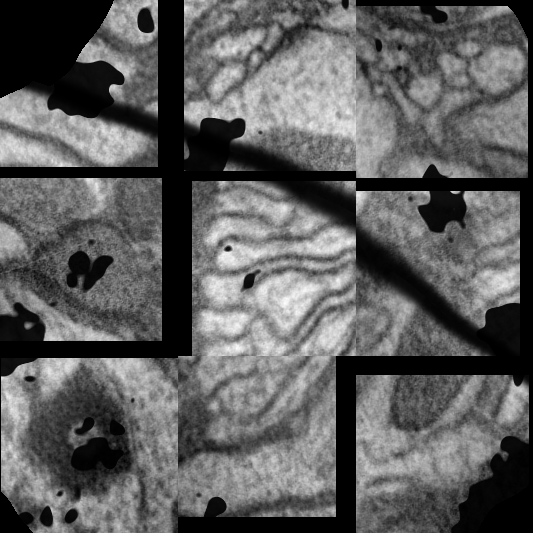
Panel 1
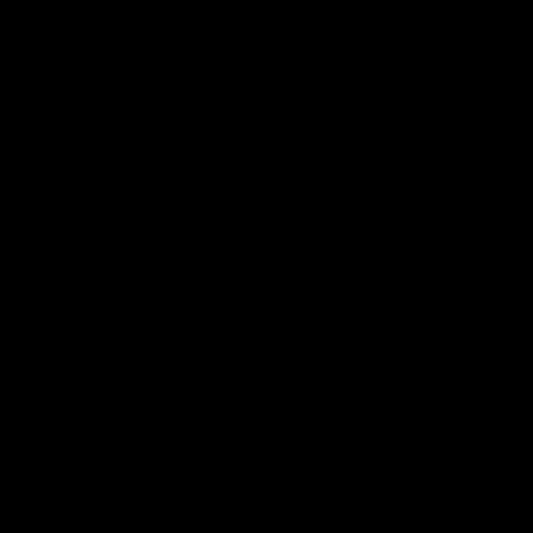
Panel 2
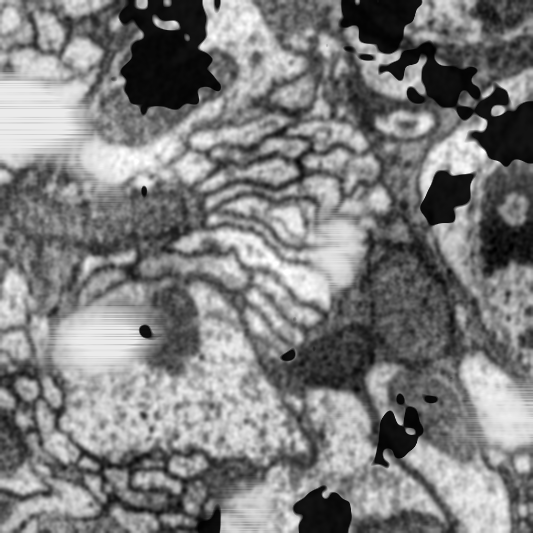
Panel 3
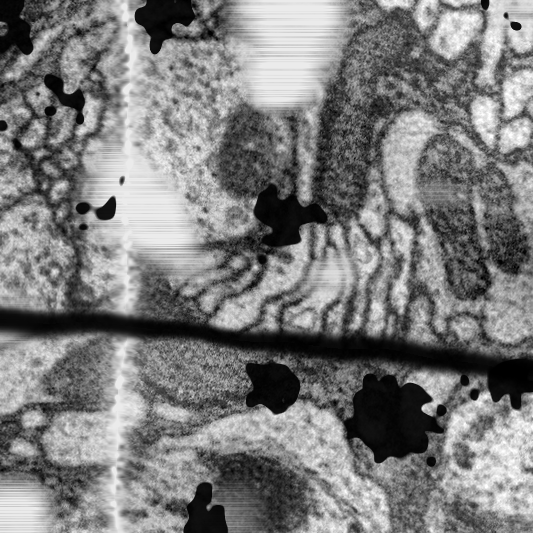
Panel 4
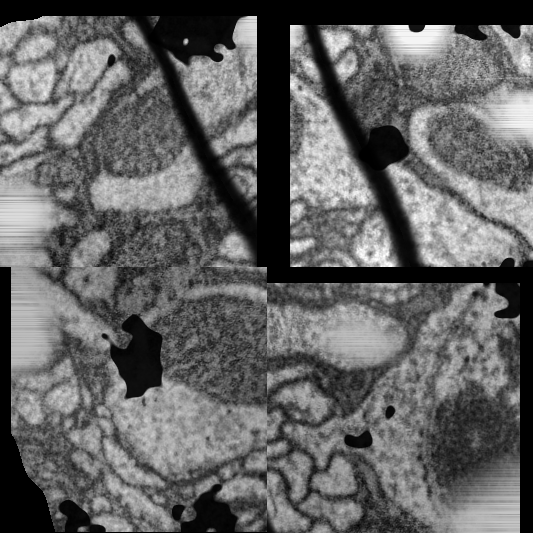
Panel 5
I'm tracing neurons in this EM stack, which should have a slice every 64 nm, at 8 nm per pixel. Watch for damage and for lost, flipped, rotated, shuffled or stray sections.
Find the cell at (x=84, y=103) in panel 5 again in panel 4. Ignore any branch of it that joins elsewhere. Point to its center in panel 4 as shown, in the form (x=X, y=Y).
(x=485, y=113)

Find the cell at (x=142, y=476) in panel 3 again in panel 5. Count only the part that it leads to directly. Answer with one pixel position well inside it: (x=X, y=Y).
(x=247, y=490)

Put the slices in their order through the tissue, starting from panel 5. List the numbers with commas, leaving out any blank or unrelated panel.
5, 1, 3, 4

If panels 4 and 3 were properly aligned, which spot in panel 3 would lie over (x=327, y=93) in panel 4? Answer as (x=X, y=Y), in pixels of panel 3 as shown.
(x=81, y=249)

